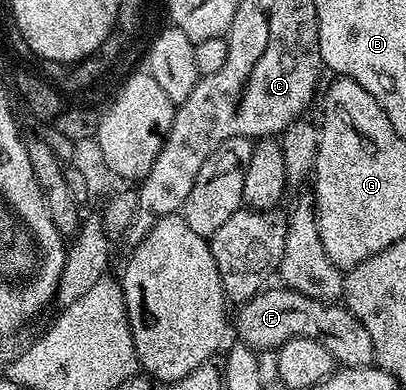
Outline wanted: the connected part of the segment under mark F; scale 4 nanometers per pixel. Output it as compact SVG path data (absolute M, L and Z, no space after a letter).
M268 286L254 298L238 305L233 316L233 332L248 348L278 350L285 342L298 336L321 340L333 354L336 365L345 368L369 368L375 364L373 341L365 331L365 326L357 322L349 309L339 302L314 300L305 294L282 286Z

